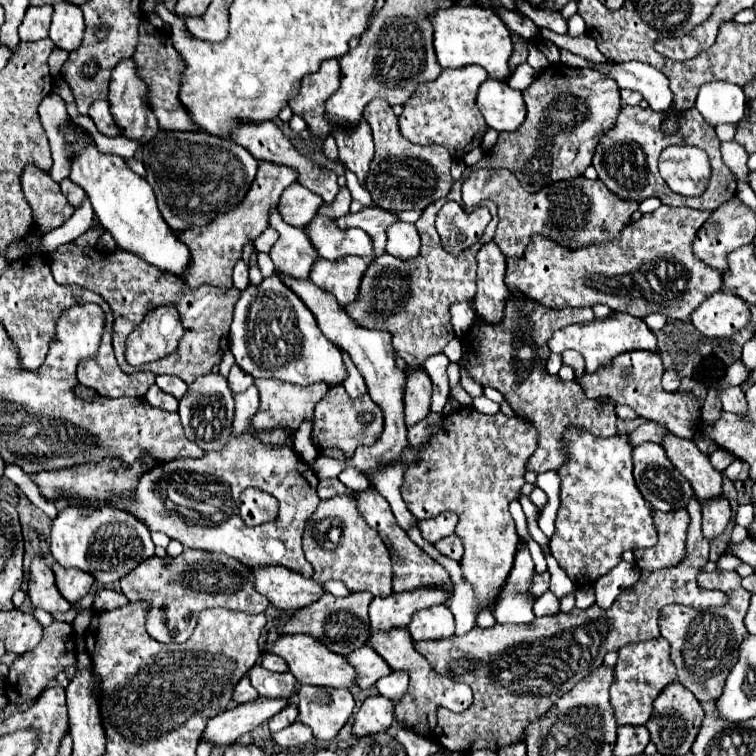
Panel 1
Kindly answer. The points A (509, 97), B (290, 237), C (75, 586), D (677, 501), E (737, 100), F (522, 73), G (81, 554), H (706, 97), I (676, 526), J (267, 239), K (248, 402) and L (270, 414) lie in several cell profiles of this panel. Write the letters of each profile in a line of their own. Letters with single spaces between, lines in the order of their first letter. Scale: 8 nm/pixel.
A
B
C
D
E H
F
G
I
J
K
L

